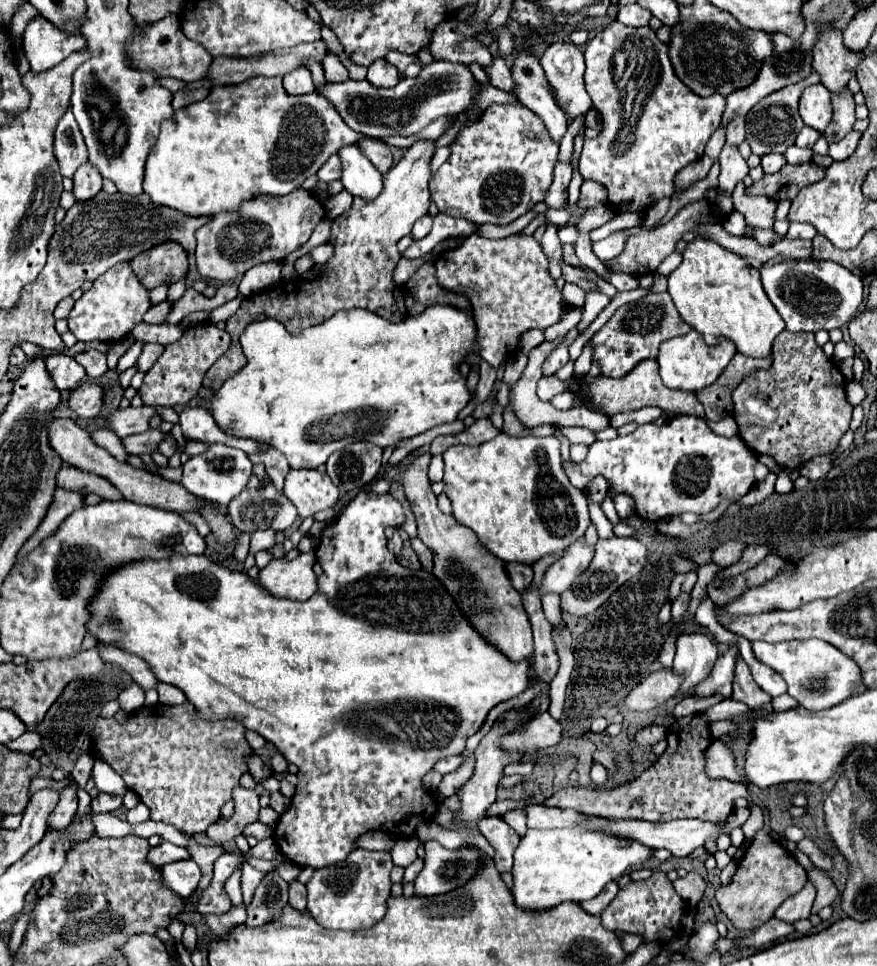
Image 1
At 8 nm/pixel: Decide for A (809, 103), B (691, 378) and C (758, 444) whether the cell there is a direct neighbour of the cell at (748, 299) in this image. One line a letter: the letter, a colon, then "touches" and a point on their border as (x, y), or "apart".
A: apart
B: touches (704, 338)
C: touches (774, 339)

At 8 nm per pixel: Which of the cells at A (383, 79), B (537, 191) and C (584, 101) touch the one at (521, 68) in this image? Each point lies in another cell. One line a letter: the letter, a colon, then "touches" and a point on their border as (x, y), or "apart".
A: apart
B: touches (542, 121)
C: touches (543, 72)

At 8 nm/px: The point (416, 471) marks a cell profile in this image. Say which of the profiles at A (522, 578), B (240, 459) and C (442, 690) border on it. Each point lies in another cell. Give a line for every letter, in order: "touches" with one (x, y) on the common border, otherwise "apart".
A: touches (510, 580)
B: apart
C: touches (473, 625)

